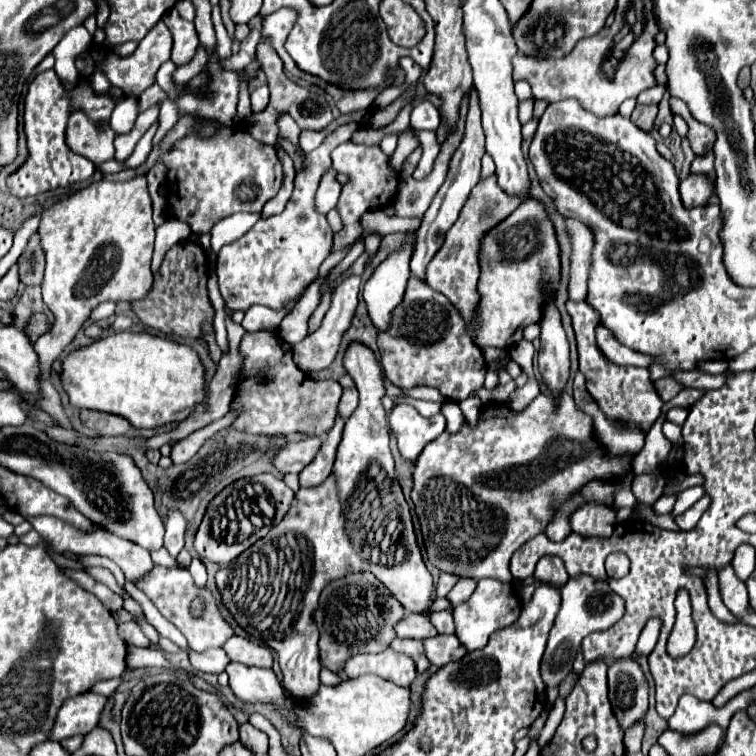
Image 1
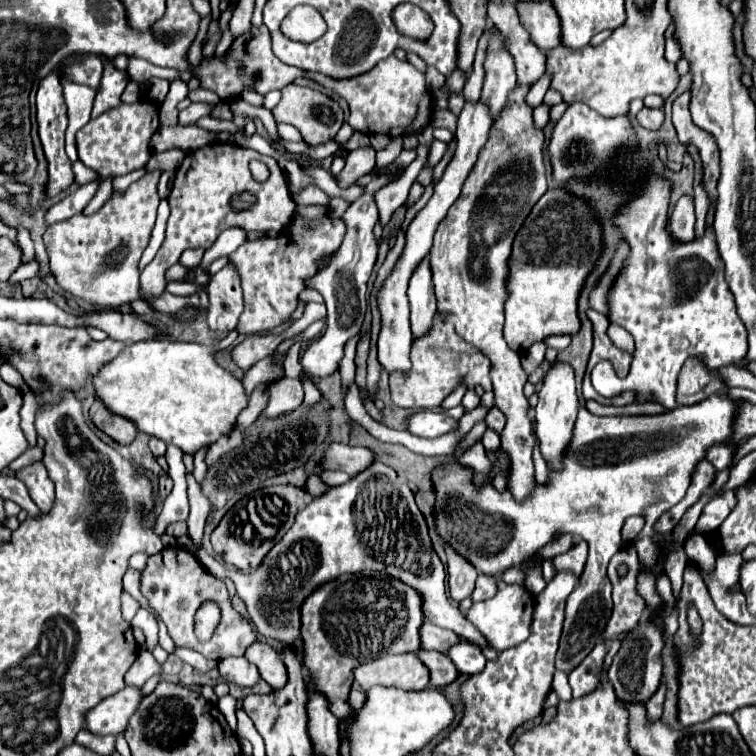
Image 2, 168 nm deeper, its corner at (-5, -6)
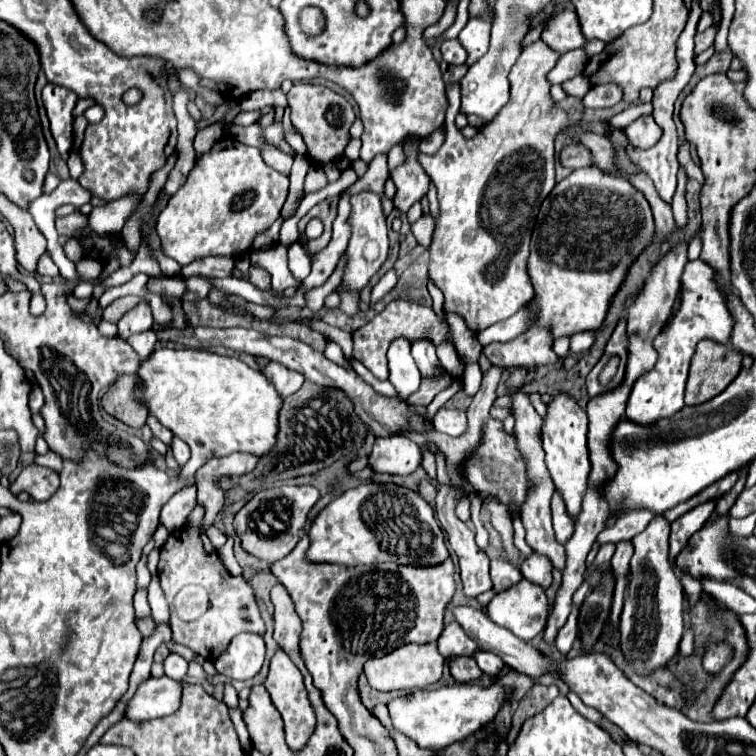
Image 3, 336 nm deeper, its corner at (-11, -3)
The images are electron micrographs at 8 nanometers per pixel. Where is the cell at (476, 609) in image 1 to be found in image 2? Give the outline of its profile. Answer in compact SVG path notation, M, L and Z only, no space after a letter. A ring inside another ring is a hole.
M501 580L497 596L493 596L491 600L475 602L471 606L467 618L473 626L477 626L477 630L483 636L487 636L491 648L495 648L497 652L503 652L507 648L513 648L513 646L521 644L531 634L529 628L531 628L531 622L533 622L533 608L535 608L535 598L531 596L531 592L525 586L505 584Z

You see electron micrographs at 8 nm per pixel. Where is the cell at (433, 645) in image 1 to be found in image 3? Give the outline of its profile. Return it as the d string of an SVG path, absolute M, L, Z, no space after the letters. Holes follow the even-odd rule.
M475 651L475 653L473 653L473 659L477 661L479 669L481 669L485 675L489 675L489 677L493 677L493 675L501 673L501 669L505 667L505 663L503 663L503 661L499 661L499 657L497 657L497 655L487 653L487 651Z

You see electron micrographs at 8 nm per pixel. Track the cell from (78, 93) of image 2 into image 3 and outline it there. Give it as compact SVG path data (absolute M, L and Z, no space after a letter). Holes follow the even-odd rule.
M79 115L75 119L75 149L79 151L81 149L81 143L83 143L85 137L85 127L89 125L89 121L85 119L85 115Z

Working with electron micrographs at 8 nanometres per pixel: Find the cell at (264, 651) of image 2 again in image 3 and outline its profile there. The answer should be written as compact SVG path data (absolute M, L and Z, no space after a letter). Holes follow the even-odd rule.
M279 649L271 661L269 661L269 675L265 679L265 689L269 691L271 699L273 699L273 705L279 709L283 721L285 721L285 735L287 735L287 745L291 749L301 749L309 735L313 733L313 727L315 727L315 715L313 715L313 709L309 705L309 699L307 699L307 691L303 687L303 677L301 677L301 671L295 667L295 663L287 657L287 653L283 649Z

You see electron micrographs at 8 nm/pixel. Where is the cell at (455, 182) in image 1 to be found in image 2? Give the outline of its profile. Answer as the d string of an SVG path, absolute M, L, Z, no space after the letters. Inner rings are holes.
M429 256L423 258L419 268L409 280L409 308L411 308L411 332L413 340L419 340L429 334L433 326L433 316L437 312L433 282L429 276Z

